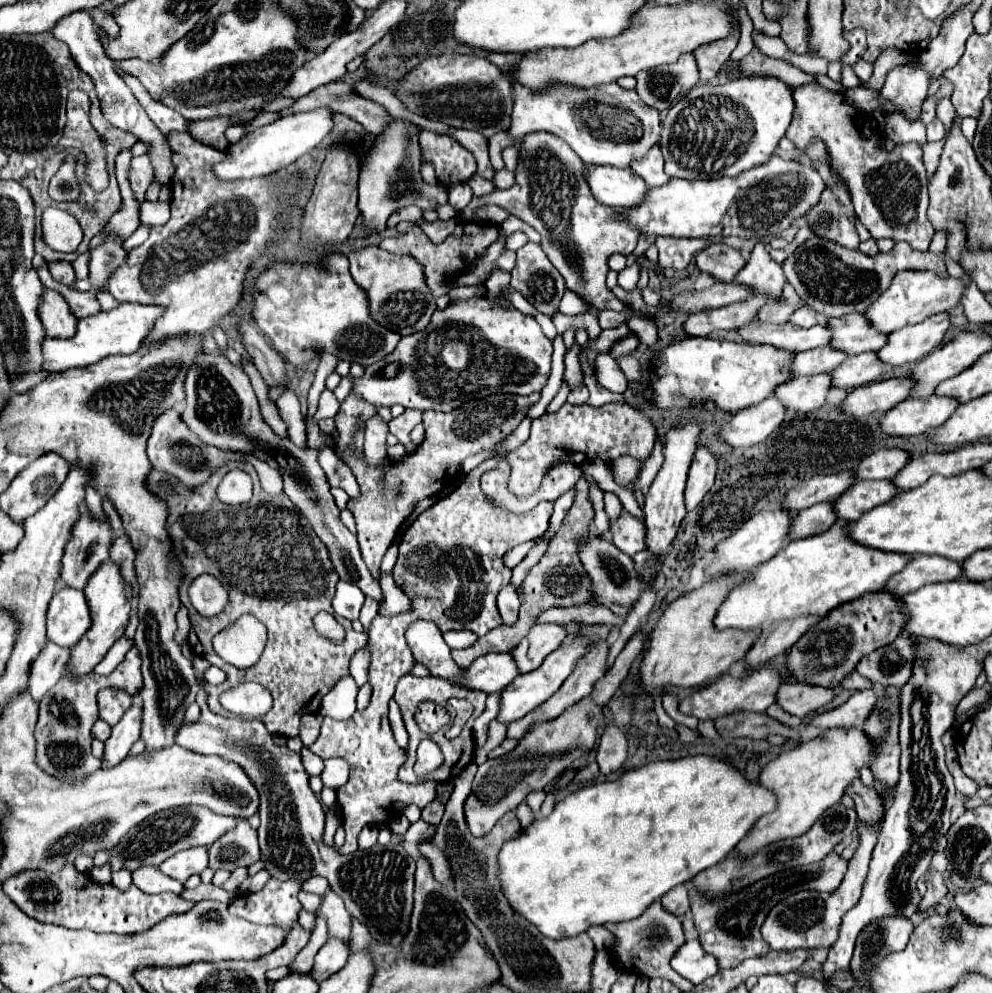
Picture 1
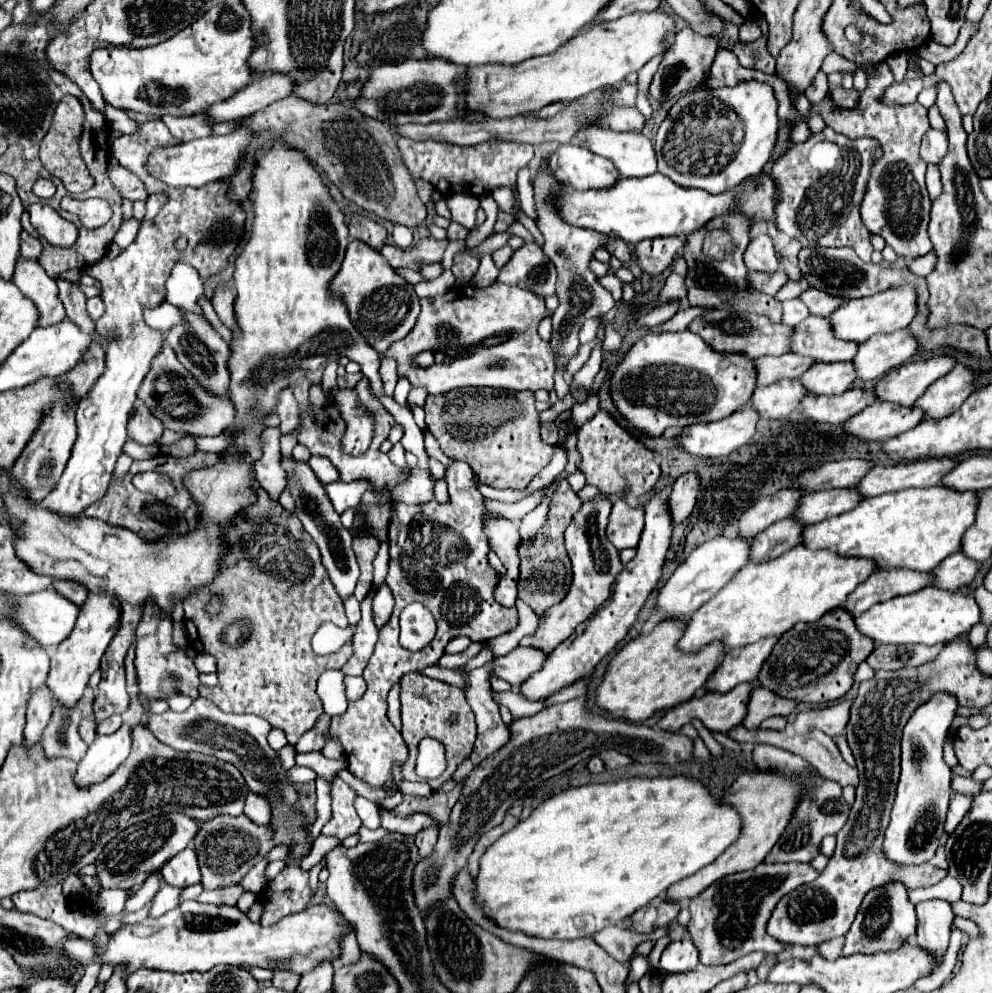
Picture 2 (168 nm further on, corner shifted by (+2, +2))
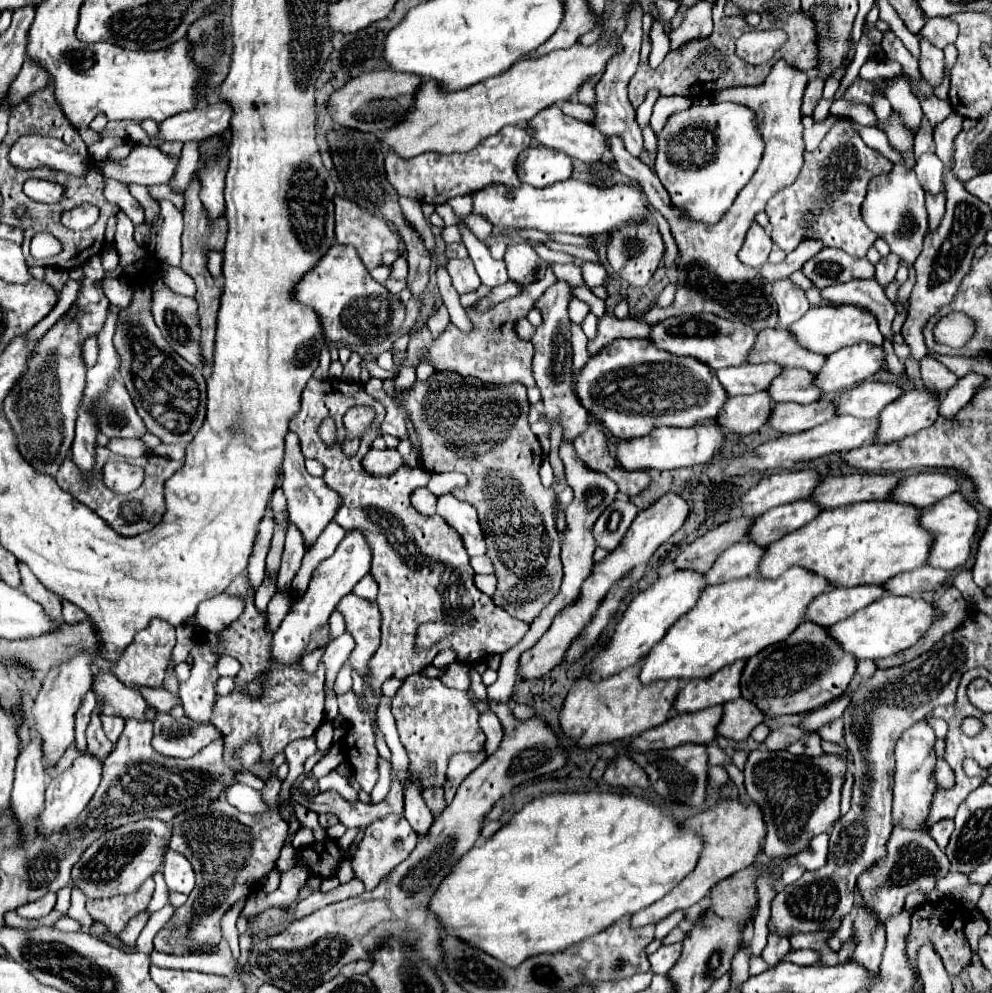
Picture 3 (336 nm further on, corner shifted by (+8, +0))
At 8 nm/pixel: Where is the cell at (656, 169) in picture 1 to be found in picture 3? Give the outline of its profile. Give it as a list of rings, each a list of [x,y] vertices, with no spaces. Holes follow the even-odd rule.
[[[548,106],[548,110],[542,110],[536,118],[532,118],[532,122],[526,124],[526,128],[536,144],[542,144],[552,150],[562,150],[568,156],[578,158],[586,164],[602,160],[608,154],[608,138],[604,134],[600,134],[600,130],[596,130],[592,124],[584,124],[584,122],[564,114],[558,106]]]

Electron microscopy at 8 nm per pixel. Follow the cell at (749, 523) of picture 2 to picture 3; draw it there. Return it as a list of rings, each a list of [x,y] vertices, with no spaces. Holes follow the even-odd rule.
[[[734,518],[728,520],[704,536],[696,538],[676,560],[674,568],[680,570],[700,570],[706,572],[714,564],[714,560],[732,544],[744,540],[748,528],[752,526],[752,518]]]

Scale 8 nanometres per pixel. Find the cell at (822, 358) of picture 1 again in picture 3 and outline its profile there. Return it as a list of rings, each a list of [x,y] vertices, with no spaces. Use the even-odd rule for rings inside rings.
[[[774,362],[744,364],[744,366],[730,366],[724,370],[716,370],[716,376],[728,396],[740,396],[740,394],[754,394],[760,390],[768,390],[772,378],[780,374],[780,368],[782,366],[776,366]]]

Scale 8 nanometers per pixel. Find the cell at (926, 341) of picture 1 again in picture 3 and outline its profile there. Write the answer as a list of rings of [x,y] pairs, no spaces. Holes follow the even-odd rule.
[[[868,342],[846,346],[826,358],[824,366],[814,376],[814,384],[820,392],[848,390],[854,384],[872,378],[880,370],[882,360],[884,350],[880,346],[872,346]]]

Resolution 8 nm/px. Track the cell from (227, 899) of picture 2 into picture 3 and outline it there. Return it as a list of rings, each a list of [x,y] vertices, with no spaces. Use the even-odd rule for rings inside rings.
[[[240,900],[236,906],[232,906],[232,908],[224,914],[224,918],[222,918],[224,938],[228,938],[229,947],[236,960],[240,956],[239,932],[236,930],[236,920],[238,920],[238,914],[240,914],[242,906],[244,906],[244,900]]]

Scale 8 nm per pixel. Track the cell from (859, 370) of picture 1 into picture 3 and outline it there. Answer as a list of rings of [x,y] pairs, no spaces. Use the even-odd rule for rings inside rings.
[[[784,368],[770,384],[768,394],[774,402],[798,402],[810,404],[820,398],[820,390],[814,384],[814,374],[800,368]]]

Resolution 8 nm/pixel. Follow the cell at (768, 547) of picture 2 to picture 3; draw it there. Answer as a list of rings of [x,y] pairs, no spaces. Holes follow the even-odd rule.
[[[738,542],[724,550],[724,554],[718,556],[718,560],[712,564],[708,572],[704,572],[704,578],[708,578],[708,586],[722,584],[734,578],[746,578],[756,574],[756,568],[760,564],[764,550],[752,542]]]

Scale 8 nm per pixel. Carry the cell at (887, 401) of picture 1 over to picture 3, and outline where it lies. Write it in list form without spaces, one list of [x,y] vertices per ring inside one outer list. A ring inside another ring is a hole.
[[[824,400],[812,404],[788,402],[788,404],[774,404],[768,422],[780,434],[794,434],[794,432],[810,430],[834,416],[836,416],[836,408],[832,402],[824,402]]]

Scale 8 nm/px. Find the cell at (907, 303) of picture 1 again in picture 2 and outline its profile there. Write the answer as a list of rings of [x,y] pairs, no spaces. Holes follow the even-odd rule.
[[[906,284],[902,288],[888,288],[888,290],[878,292],[874,296],[848,300],[830,316],[830,322],[832,322],[832,328],[838,338],[866,342],[870,336],[874,336],[878,332],[888,334],[888,332],[894,332],[900,328],[908,328],[910,322],[914,320],[916,310],[918,310],[916,304],[918,304],[916,288],[912,284]]]

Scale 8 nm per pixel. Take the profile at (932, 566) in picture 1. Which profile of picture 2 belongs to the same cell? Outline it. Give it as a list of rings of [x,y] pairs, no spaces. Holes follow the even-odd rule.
[[[886,568],[886,572],[876,570],[850,594],[844,608],[852,616],[860,616],[874,604],[926,588],[932,580],[934,576],[930,572],[910,572],[908,568]]]

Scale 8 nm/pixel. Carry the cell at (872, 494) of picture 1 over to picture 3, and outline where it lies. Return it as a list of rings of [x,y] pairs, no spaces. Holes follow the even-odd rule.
[[[806,500],[772,508],[754,520],[754,524],[748,530],[748,540],[756,546],[766,548],[772,542],[780,540],[784,534],[816,518],[818,512],[820,508],[816,508],[812,502],[806,502]]]

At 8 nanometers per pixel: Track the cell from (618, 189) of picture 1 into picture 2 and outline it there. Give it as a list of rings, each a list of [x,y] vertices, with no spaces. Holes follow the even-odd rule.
[[[562,144],[550,154],[548,166],[562,184],[570,184],[576,190],[614,188],[620,180],[618,170],[610,160],[576,144]]]

